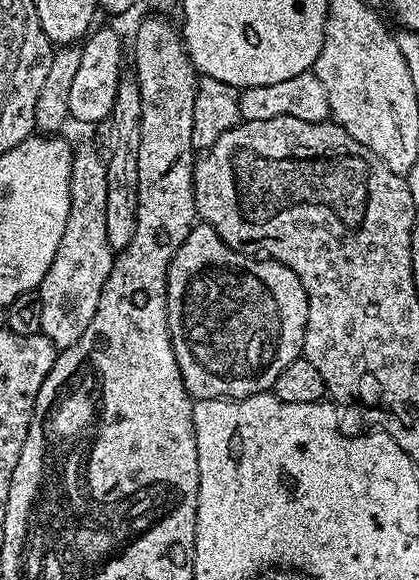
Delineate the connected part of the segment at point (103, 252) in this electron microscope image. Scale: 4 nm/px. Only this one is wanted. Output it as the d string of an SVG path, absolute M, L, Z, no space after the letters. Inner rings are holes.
M89 144L89 145L85 145L85 146L83 146L83 147L82 147L82 149L80 149L80 148L78 148L78 149L77 149L77 150L76 150L76 152L74 152L74 154L73 154L73 166L72 166L72 167L71 167L71 214L73 214L73 215L70 215L70 217L69 217L69 218L68 218L68 219L67 219L67 231L63 231L63 239L62 239L62 240L61 240L61 242L60 242L60 243L59 243L59 251L55 251L55 259L54 259L54 260L53 260L53 262L52 262L52 263L51 263L51 267L50 267L50 268L49 268L49 270L48 270L48 271L47 271L47 275L46 275L46 276L45 276L45 277L44 277L44 278L43 278L43 279L42 279L42 280L41 280L41 283L40 283L40 286L39 286L39 292L40 292L40 295L41 295L41 310L42 310L42 311L43 311L43 319L42 319L42 320L41 320L41 332L42 332L42 333L44 333L44 334L45 334L45 337L46 337L46 338L47 338L47 339L51 339L51 340L52 340L52 341L53 341L53 344L54 344L54 345L56 345L56 346L57 346L57 348L58 348L58 350L63 350L63 349L66 349L66 348L67 348L67 347L71 347L71 346L72 346L72 345L74 345L74 344L75 344L75 343L76 343L76 341L77 341L77 340L78 340L78 339L79 339L79 335L83 335L83 331L87 331L87 323L91 323L91 319L92 319L92 318L93 318L93 316L94 316L94 315L95 315L95 311L96 311L96 310L97 310L97 308L98 308L98 307L99 307L99 295L100 295L100 294L101 294L101 293L102 293L102 292L103 292L103 290L104 290L104 289L105 289L105 284L106 284L106 283L107 283L107 279L108 279L108 278L109 278L109 272L111 272L111 270L112 270L112 269L113 269L113 263L114 263L114 260L115 260L115 251L114 251L114 249L113 249L113 248L112 248L112 247L110 247L110 246L109 246L109 240L108 240L108 239L107 239L107 171L106 171L106 170L105 170L105 160L103 160L103 158L102 158L102 157L101 157L101 156L100 156L100 155L99 155L99 154L98 154L98 153L97 153L97 151L96 151L96 148L94 148L94 146L93 146L93 145L92 145L92 144ZM81 201L97 201L97 225L96 225L96 223L95 223L95 222L93 222L93 221L89 221L89 222L87 222L87 223L86 223L86 225L84 225L84 223L83 223L83 222L81 222L81 221L77 221L77 217L76 217L76 216L73 216L73 215L77 215L77 214L79 214L79 213L80 213L80 209L81 209Z

